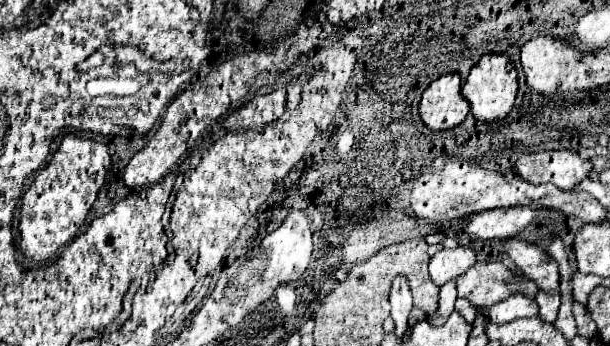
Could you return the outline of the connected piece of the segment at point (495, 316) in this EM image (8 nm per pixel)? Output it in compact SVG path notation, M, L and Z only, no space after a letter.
M511 295L509 299L499 301L497 305L485 309L485 315L489 315L493 323L507 323L521 317L535 317L537 309L539 307L535 299L529 299L525 295Z

